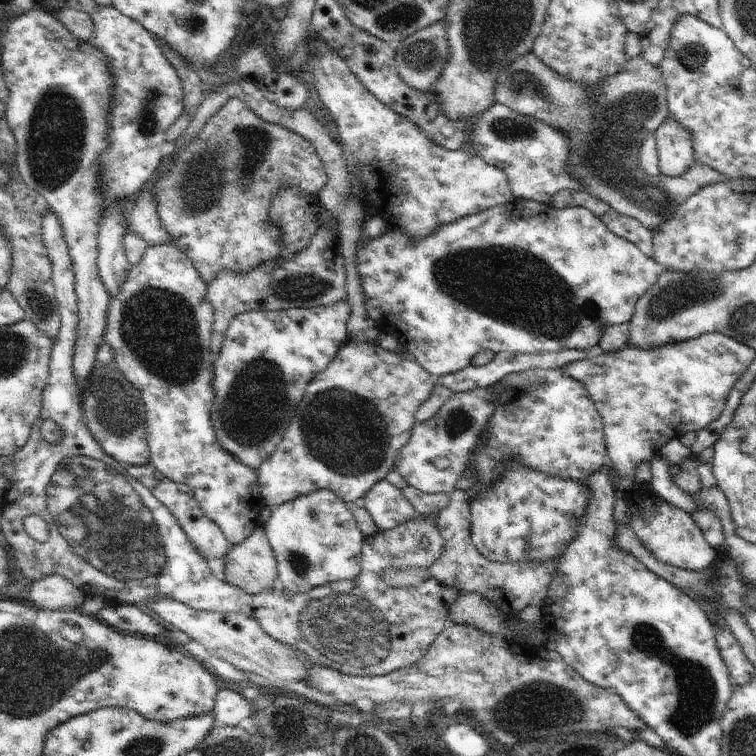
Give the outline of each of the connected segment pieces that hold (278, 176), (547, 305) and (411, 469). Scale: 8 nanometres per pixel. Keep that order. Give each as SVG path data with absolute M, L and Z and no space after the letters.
M232 97L228 102L220 108L214 116L211 116L205 125L201 128L196 138L192 138L190 142L184 144L184 148L175 156L176 162L161 174L161 179L151 186L151 197L155 201L155 211L160 219L161 225L168 231L177 245L177 247L193 262L194 268L200 273L201 279L207 286L221 272L228 271L236 275L244 275L255 268L262 267L263 264L276 261L280 252L279 245L279 229L274 229L274 226L267 225L268 211L273 201L273 194L277 191L280 183L292 183L300 187L303 191L316 194L320 189L328 184L328 174L324 172L324 164L320 156L314 149L314 144L306 140L300 134L281 126L280 124L270 123L263 120L258 114L255 114L246 102L239 97Z
M515 199L508 201L507 203L496 205L488 210L476 213L475 215L465 216L451 222L450 224L443 224L436 228L435 231L429 232L426 236L419 239L413 239L402 227L388 227L387 231L374 238L360 237L356 244L356 270L358 270L358 278L360 278L362 292L364 293L364 306L368 316L374 320L375 325L378 326L380 333L386 333L396 338L396 342L400 343L416 360L428 371L434 378L444 376L447 374L454 374L461 371L471 364L472 358L476 356L480 351L491 350L492 352L499 353L500 351L510 351L513 353L544 353L544 352L558 352L566 348L576 348L576 350L586 350L587 352L598 344L603 330L606 327L612 325L619 325L627 323L635 311L636 301L645 293L648 289L658 280L660 273L663 273L666 268L662 266L654 258L646 256L635 244L632 244L629 240L619 237L616 233L613 233L594 213L584 207L568 207L565 209L555 209L551 207L549 203L536 202L536 200Z
M495 383L454 393L431 419L413 426L409 441L395 456L393 468L418 491L431 495L454 492L462 472L477 450L477 443L496 410L502 392L501 384Z

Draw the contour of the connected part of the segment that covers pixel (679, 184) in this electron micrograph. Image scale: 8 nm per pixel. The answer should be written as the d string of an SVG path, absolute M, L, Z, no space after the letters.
M627 30L626 36L624 39L624 45L625 45L624 51L625 51L625 55L627 58L626 61L628 61L628 62L626 64L624 64L624 66L621 68L621 72L616 71L615 73L612 73L611 75L608 75L607 77L604 77L601 80L601 83L599 84L599 90L601 91L601 93L599 95L595 95L595 88L592 85L589 85L588 83L579 83L578 81L568 82L568 80L566 80L566 77L563 77L560 73L558 73L558 96L556 96L556 94L552 94L552 92L550 92L550 82L546 82L546 80L544 80L544 78L540 78L540 74L556 74L556 72L554 72L552 70L552 68L548 68L548 66L546 66L533 52L530 52L526 56L523 56L522 58L519 58L518 60L515 60L514 64L511 64L508 67L508 70L505 70L503 72L503 74L500 75L500 78L497 81L497 87L496 87L496 92L497 92L496 93L496 100L498 103L502 103L503 105L506 105L508 108L511 108L514 112L532 117L533 119L538 119L539 121L541 121L544 124L551 125L555 129L559 129L559 131L561 133L568 133L569 144L571 146L571 155L569 156L569 165L567 166L567 172L569 173L569 175L575 181L579 181L581 186L585 189L584 191L590 193L592 196L595 196L596 198L599 198L600 200L603 200L604 202L606 202L606 204L609 204L612 208L614 208L614 210L616 210L616 212L618 212L618 214L626 214L626 216L631 216L633 219L639 220L651 233L656 233L656 232L659 233L661 231L661 227L663 226L663 224L667 223L672 218L672 215L676 212L676 209L683 202L686 202L686 200L688 200L690 198L690 196L695 195L701 188L704 188L706 185L709 185L712 183L721 183L721 182L726 182L728 180L738 180L738 178L729 179L728 177L725 177L724 175L722 175L721 172L718 172L715 168L712 168L711 166L708 166L707 164L702 164L701 162L698 162L698 161L696 161L683 175L671 176L671 178L664 177L663 180L666 180L666 182L668 184L661 184L661 183L656 184L656 178L650 178L650 176L646 176L646 173L639 166L639 152L638 152L638 150L643 145L643 142L647 139L647 136L650 135L651 133L654 133L655 130L661 125L661 122L666 117L669 116L669 108L668 108L668 101L667 101L667 84L666 84L663 72L661 71L661 67L658 65L653 65L652 63L649 63L646 59L642 58L642 56L640 56L640 54L641 54L640 35L636 34L635 32L630 32L629 30Z

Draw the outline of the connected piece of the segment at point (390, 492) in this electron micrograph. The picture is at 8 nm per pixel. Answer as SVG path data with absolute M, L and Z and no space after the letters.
M384 479L364 496L365 508L379 531L395 529L412 518L413 509L403 492Z

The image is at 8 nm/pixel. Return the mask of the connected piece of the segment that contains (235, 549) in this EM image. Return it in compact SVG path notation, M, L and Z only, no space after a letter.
M262 526L254 529L254 532L240 544L230 546L230 550L223 558L225 562L226 583L241 588L249 595L257 595L266 591L272 591L277 587L277 560L272 547L269 545L267 532Z

